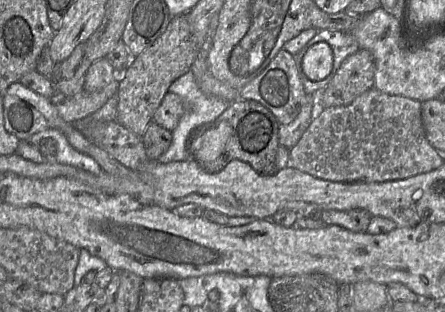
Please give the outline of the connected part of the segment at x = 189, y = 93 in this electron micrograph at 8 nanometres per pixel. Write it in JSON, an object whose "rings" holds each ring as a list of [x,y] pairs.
{"rings":[[[191,70],[174,80],[168,91],[181,97],[185,112],[172,131],[169,148],[157,159],[160,163],[187,160],[187,144],[195,131],[212,125],[231,104],[222,98],[204,94]]]}

